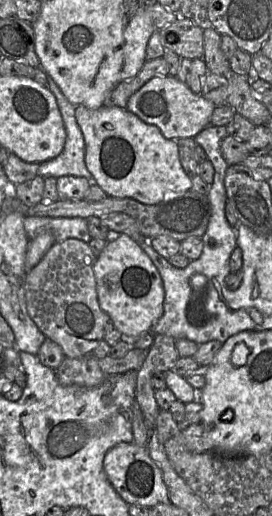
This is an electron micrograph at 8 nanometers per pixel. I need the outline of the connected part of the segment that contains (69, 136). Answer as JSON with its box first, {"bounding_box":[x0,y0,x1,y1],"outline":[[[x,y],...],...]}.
{"bounding_box":[32,66,94,186],"outline":[[[40,66],[35,68],[32,80],[54,94],[66,131],[66,140],[62,152],[56,158],[40,163],[38,175],[53,178],[62,176],[84,177],[91,186],[94,181],[85,165],[85,143],[75,119],[76,107],[65,98],[59,87]]]}

